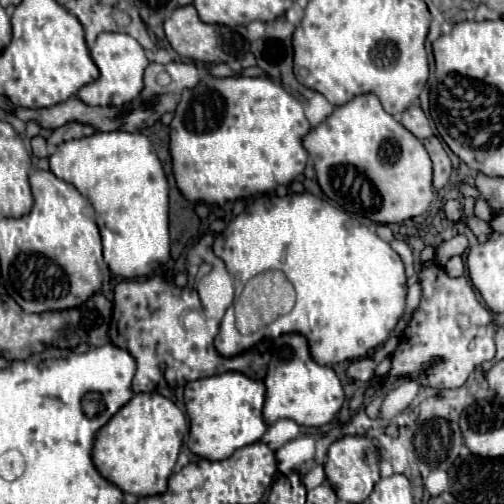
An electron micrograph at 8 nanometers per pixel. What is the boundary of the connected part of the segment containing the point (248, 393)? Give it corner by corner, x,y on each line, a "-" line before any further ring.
225,372
203,380
193,380
185,386
185,406
191,422
189,450
207,460
225,460
235,450
259,442
267,432
263,420
265,384
247,378
241,372

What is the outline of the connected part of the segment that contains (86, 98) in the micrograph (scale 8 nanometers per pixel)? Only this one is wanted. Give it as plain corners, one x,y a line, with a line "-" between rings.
103,32
97,36
95,46
91,48
91,58
97,64
101,76
77,92
77,98
81,102
89,106
123,106
139,96
143,90
143,72
149,60
135,38
119,32

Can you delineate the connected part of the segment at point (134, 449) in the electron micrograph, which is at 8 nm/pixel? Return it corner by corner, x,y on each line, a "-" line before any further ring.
157,392
135,394
109,420
109,424
97,432
93,444
93,464
103,478
123,492
135,496
163,494
187,432
189,424
183,412
169,398

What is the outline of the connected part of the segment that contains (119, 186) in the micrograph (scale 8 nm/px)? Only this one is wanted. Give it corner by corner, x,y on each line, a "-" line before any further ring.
95,132
87,138
69,140
57,146
55,154
49,156
51,172
71,182
95,208
97,226
99,226
103,256
109,270
115,276
125,280
145,278
155,268
167,262
169,258
169,188
167,178
161,168
161,162
149,142
149,138
141,132

